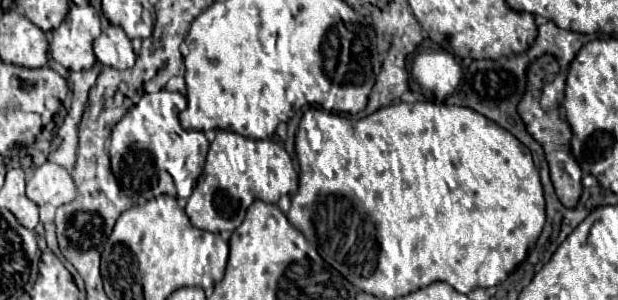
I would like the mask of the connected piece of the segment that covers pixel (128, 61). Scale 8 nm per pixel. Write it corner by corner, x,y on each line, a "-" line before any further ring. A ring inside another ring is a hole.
105,26
101,36
93,42
93,52
103,66
111,66
117,70
133,68
136,53
132,47
132,40
119,26

